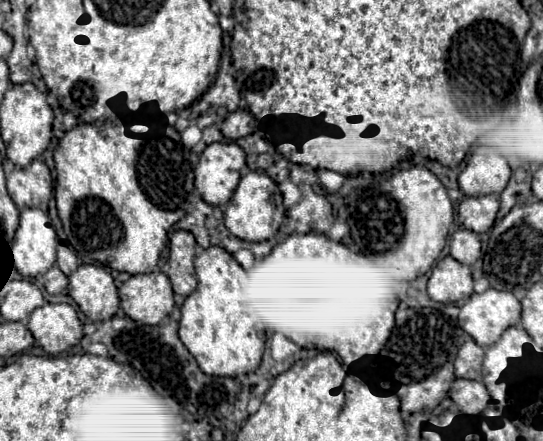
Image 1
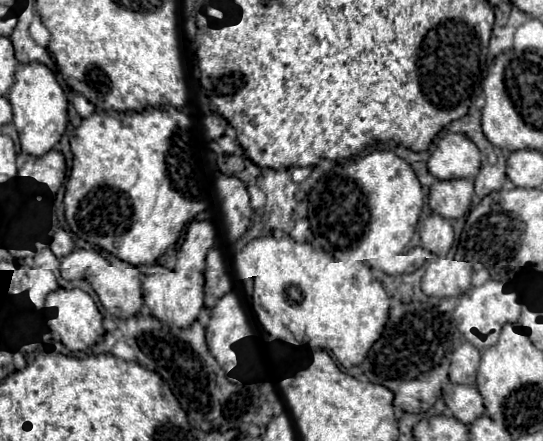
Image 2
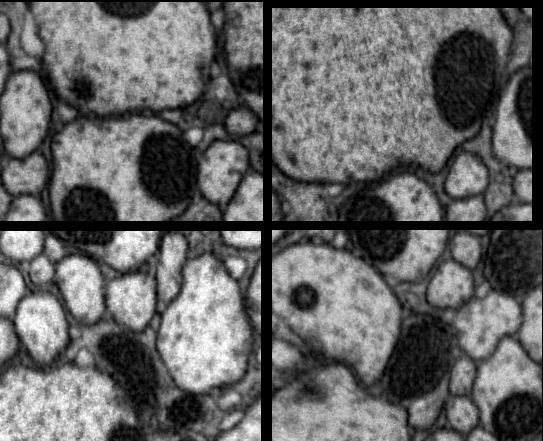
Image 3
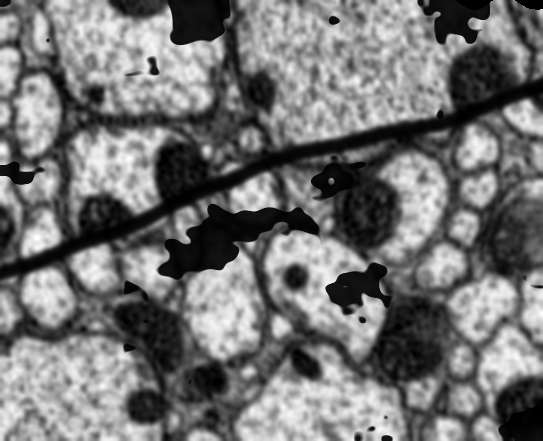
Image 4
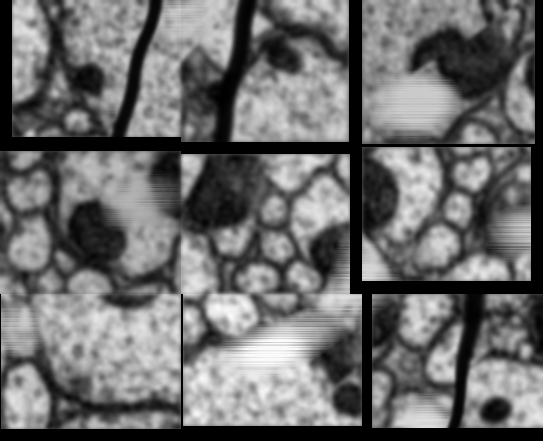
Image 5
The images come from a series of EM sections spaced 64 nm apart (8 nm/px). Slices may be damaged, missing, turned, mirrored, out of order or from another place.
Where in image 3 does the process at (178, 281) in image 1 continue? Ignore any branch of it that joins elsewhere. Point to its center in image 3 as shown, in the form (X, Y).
(173, 249)

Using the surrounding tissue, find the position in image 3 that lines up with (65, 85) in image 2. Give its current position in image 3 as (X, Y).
(52, 93)

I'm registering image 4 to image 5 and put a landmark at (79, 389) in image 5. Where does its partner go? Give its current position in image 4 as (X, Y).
(90, 99)

